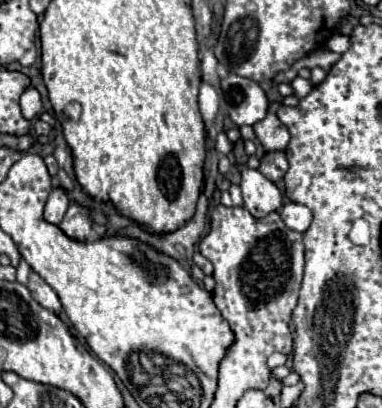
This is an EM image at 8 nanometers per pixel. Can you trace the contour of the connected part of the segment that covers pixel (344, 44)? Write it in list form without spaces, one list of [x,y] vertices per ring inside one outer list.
[[[332,34],[328,40],[326,40],[326,50],[332,50],[332,52],[346,52],[350,48],[350,38],[344,36],[344,34]]]

